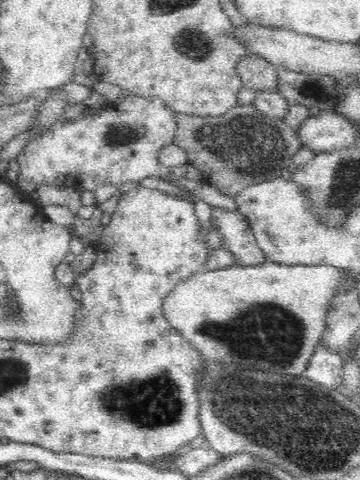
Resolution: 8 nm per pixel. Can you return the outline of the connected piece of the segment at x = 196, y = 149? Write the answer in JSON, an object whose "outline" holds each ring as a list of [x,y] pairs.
{"outline":[[[252,104],[234,106],[218,117],[179,113],[177,125],[174,142],[186,150],[189,163],[200,173],[201,179],[234,198],[249,185],[280,177],[283,171],[292,170],[294,156],[304,146],[300,133],[292,130],[285,120],[264,115]]]}

